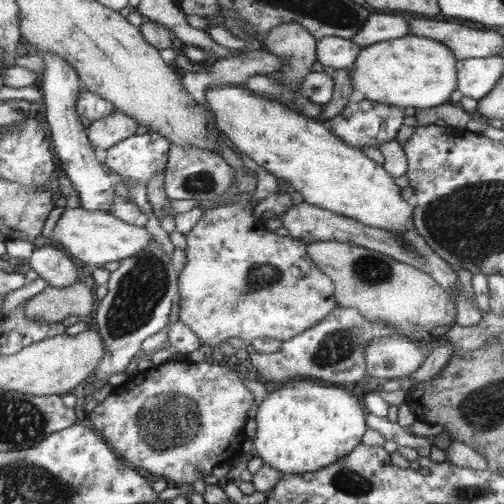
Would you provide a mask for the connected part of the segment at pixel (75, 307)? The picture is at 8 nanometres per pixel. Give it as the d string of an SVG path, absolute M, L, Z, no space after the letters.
M76 281L68 288L45 287L23 304L23 312L28 320L60 323L68 316L87 319L96 304L94 290L92 292L86 284Z

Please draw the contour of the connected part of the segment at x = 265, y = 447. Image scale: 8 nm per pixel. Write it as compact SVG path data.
M289 381L283 387L272 393L263 393L257 408L256 436L249 439L249 448L266 465L274 467L283 475L302 475L306 472L317 472L336 463L360 444L364 438L367 422L364 422L364 410L356 398L356 394L348 394L350 388L344 390L344 386L323 386L321 382Z

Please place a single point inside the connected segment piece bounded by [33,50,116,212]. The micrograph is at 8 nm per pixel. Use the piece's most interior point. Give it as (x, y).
(60, 85)

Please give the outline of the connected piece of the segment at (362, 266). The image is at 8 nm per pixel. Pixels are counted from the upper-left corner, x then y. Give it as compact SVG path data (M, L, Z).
M335 240L309 243L308 253L314 265L333 280L334 296L337 306L340 308L357 308L357 311L365 316L366 320L386 322L399 334L424 332L424 330L440 334L448 326L456 324L456 298L446 292L429 274L421 270L398 262L381 252Z

